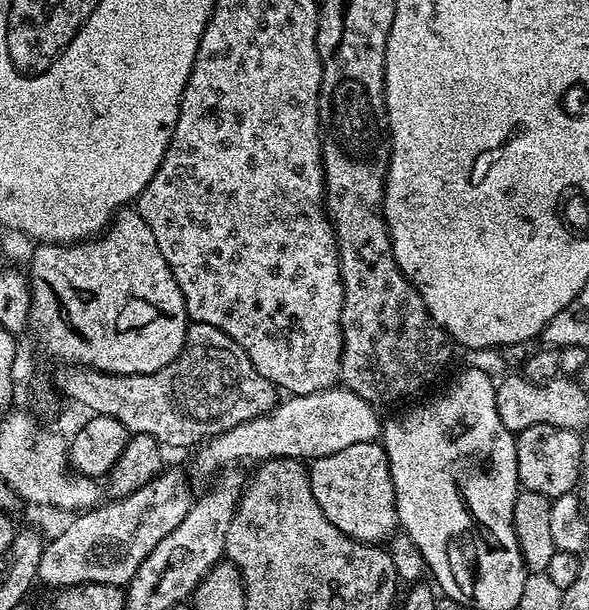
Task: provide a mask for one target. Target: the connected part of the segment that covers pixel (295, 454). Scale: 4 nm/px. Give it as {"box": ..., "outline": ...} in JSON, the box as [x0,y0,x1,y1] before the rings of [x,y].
{"box":[197,386,380,472],"outline":[[[344,386],[325,388],[307,396],[287,395],[273,411],[255,420],[213,436],[197,449],[202,472],[230,470],[249,460],[300,460],[313,462],[336,450],[356,446],[356,442],[375,442],[380,436],[380,419],[375,405],[352,394]]]}

